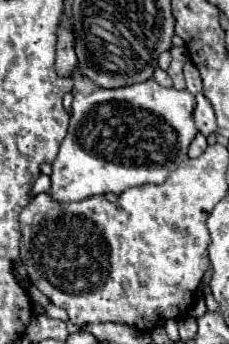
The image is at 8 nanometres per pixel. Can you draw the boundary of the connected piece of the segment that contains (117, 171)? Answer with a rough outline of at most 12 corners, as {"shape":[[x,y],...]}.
{"shape":[[153,79],[75,93],[55,201],[163,183],[195,95]]}

